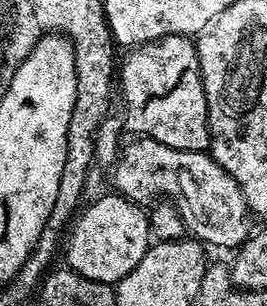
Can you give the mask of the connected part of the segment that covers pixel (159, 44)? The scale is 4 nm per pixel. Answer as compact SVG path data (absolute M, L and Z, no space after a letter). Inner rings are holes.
M166 36L160 40L155 40L151 44L140 44L132 47L127 56L127 61L121 64L121 80L123 76L123 100L127 116L126 131L139 138L156 140L165 146L173 146L177 150L189 150L190 152L207 152L211 147L211 123L207 120L207 99L205 98L205 86L203 85L203 75L199 65L199 49L196 41L189 36Z

